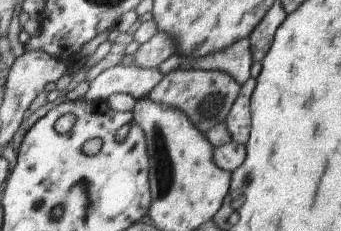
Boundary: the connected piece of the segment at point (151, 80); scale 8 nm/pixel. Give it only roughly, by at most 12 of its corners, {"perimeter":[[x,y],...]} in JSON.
{"perimeter":[[114,66],[93,78],[82,98],[114,93],[147,97],[164,76],[158,68]]}

